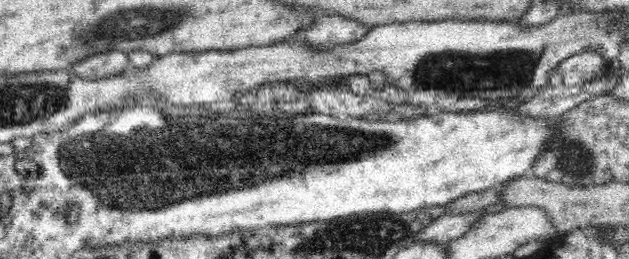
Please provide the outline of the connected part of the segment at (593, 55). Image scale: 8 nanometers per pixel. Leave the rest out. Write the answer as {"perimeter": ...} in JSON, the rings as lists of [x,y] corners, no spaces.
{"perimeter":[[[599,50],[570,56],[551,72],[548,87],[567,88],[599,81],[609,70],[608,62]]]}

